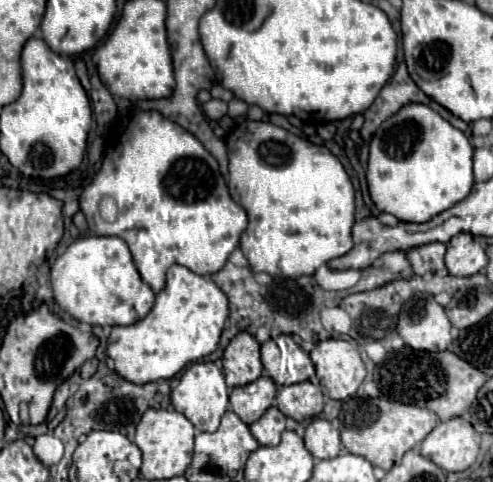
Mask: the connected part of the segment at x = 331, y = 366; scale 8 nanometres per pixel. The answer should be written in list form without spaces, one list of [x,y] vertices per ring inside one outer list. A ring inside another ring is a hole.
[[[328,338],[314,346],[310,358],[316,366],[322,392],[332,400],[346,400],[356,394],[366,376],[364,362],[356,344],[342,338]]]

